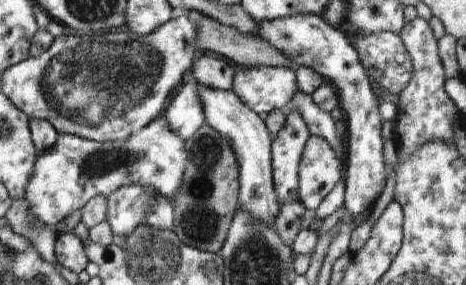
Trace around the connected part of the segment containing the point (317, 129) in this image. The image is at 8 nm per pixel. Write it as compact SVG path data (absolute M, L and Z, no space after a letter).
M300 91L294 95L294 100L286 107L287 111L300 110L311 135L320 136L329 142L332 149L340 150L340 137L336 135L336 123L332 117L313 100L311 94Z

